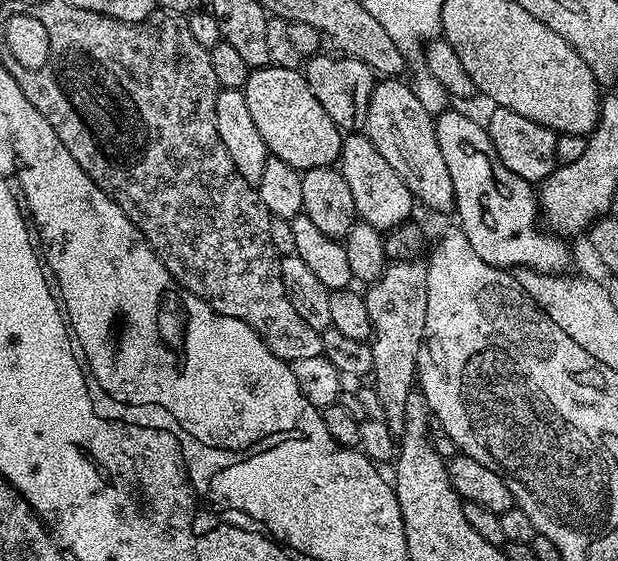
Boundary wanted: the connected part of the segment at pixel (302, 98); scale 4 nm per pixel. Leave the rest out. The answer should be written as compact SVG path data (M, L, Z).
M269 65L249 70L248 80L242 89L250 117L266 141L269 156L294 165L298 172L333 166L340 157L342 132L330 121L326 109L318 105L318 97L310 93L310 85L297 69Z

